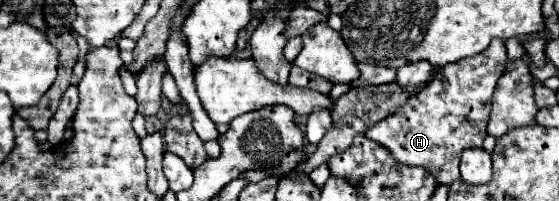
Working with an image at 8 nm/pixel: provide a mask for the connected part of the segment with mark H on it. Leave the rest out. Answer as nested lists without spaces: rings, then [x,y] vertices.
[[[492,39],[490,47],[480,55],[442,67],[440,75],[436,75],[424,91],[408,99],[400,111],[370,127],[366,137],[386,147],[396,161],[430,171],[442,185],[460,179],[458,165],[462,151],[466,147],[480,147],[488,135],[486,125],[492,105],[490,99],[500,75],[504,73],[506,59],[506,43],[502,39]]]

